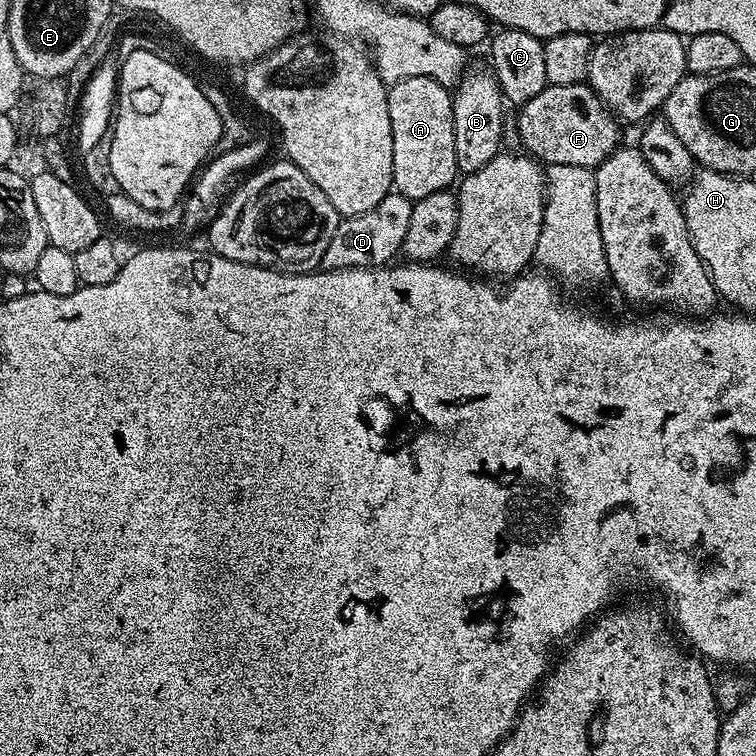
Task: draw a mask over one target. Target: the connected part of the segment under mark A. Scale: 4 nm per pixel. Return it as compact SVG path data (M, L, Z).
M425 76L402 78L389 87L390 134L394 142L392 187L414 202L426 198L426 194L451 189L457 179L452 98L449 89Z

